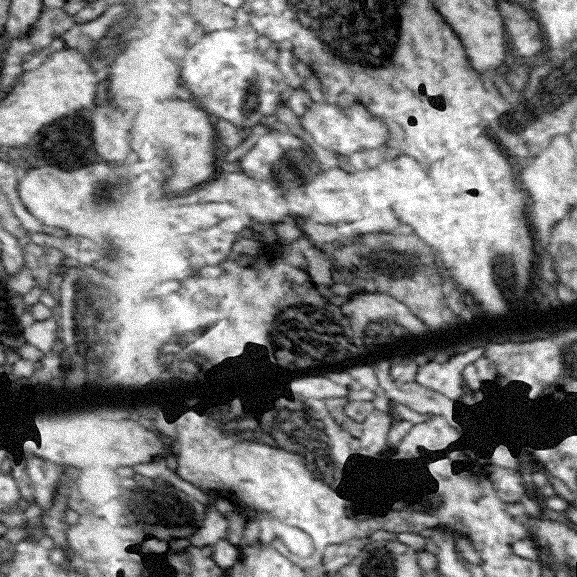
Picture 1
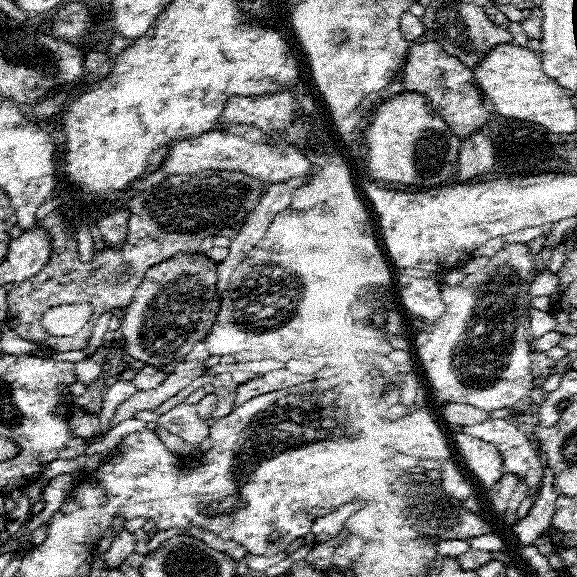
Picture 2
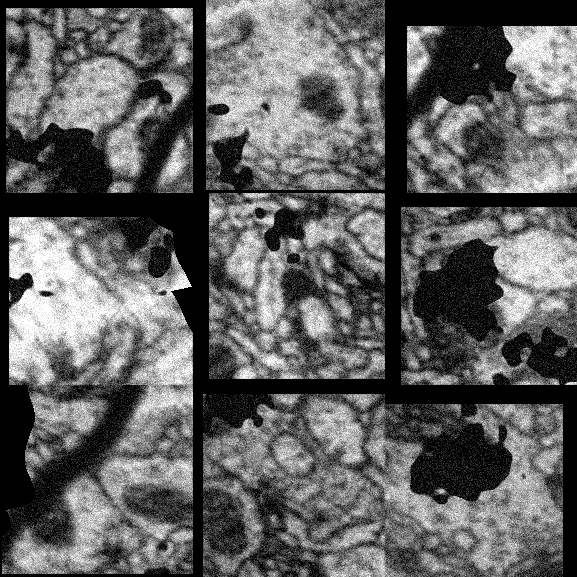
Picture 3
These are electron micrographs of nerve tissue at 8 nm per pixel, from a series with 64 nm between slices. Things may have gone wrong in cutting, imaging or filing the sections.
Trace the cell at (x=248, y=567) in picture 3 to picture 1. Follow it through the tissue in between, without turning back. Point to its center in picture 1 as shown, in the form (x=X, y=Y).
(x=405, y=372)

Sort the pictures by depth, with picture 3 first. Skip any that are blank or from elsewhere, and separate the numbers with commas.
3, 2, 1

